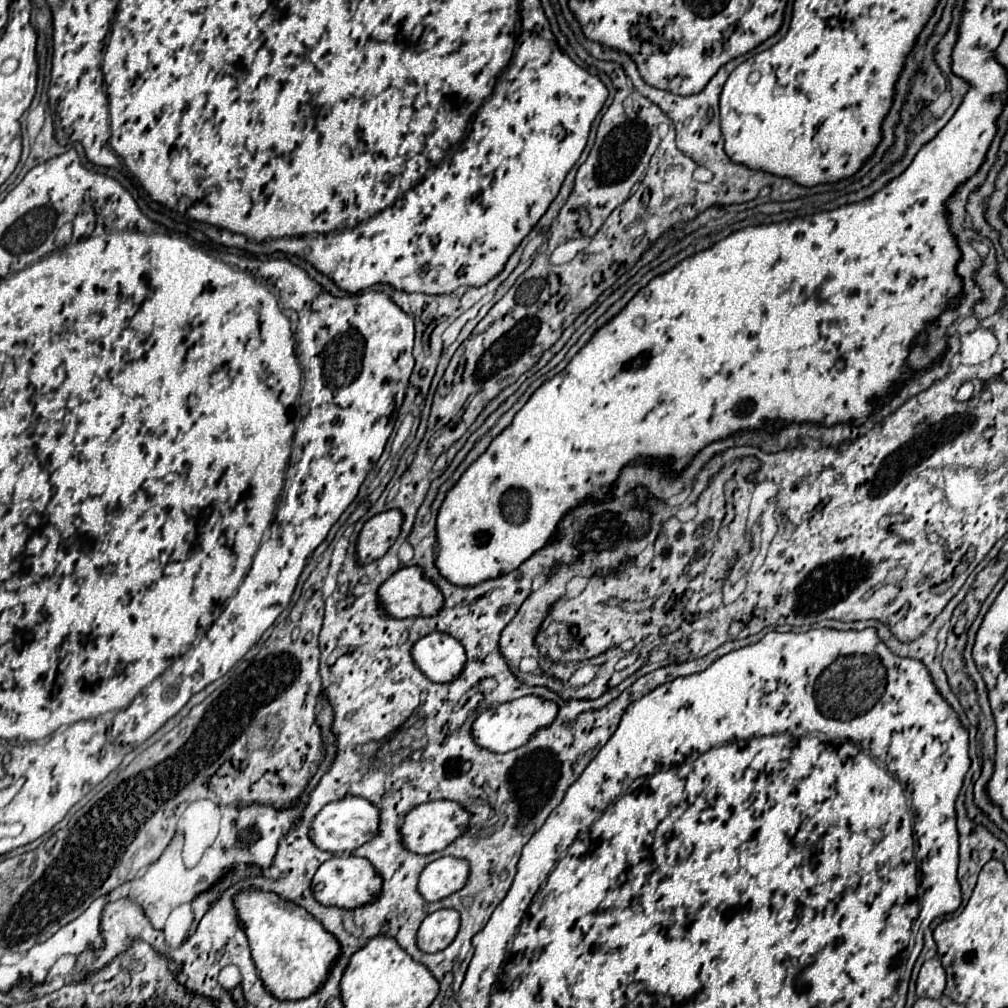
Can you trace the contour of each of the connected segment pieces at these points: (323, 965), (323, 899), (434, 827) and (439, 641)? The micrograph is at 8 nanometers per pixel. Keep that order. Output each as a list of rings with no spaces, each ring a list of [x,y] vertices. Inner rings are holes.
[[[246,888],[234,896],[238,922],[248,936],[252,960],[270,994],[280,1000],[302,1000],[326,980],[334,956],[338,956],[338,940],[330,936],[302,906],[256,888]]]
[[[334,856],[316,870],[310,888],[320,904],[350,910],[350,908],[358,908],[358,904],[368,904],[370,900],[374,900],[380,886],[382,880],[378,880],[378,874],[374,872],[374,868],[370,868],[368,860],[362,860],[358,856]]]
[[[432,800],[414,806],[402,820],[400,834],[402,834],[402,844],[414,852],[414,854],[432,854],[444,850],[452,840],[462,836],[466,832],[466,810],[460,804],[454,804],[450,800]]]
[[[430,632],[422,636],[410,650],[412,660],[432,682],[446,682],[462,672],[466,652],[462,644],[446,632]]]

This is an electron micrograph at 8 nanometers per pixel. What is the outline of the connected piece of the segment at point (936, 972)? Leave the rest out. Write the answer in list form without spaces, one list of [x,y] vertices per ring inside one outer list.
[[[938,958],[926,960],[916,982],[916,994],[926,998],[940,998],[944,986],[946,986],[946,972],[942,968],[942,962]]]

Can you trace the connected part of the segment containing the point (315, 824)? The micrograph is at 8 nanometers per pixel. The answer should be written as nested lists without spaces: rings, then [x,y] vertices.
[[[346,796],[336,802],[326,804],[314,816],[308,836],[320,850],[326,850],[332,854],[344,854],[344,852],[352,852],[358,846],[362,846],[376,832],[378,832],[378,810],[374,808],[374,804],[358,796]]]

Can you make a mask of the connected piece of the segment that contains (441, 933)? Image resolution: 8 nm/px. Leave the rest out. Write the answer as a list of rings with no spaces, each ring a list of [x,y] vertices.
[[[442,908],[424,918],[418,928],[418,948],[422,952],[440,952],[458,934],[460,914],[454,908]]]

